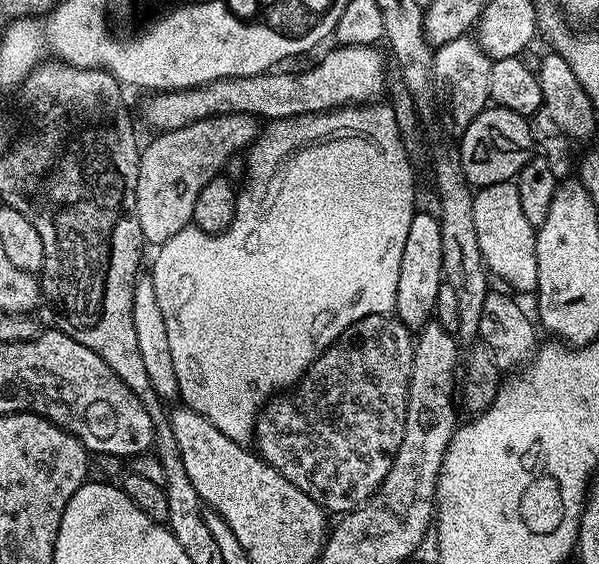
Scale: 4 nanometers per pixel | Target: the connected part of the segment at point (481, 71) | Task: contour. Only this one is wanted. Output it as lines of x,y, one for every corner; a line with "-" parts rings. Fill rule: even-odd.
472,34
454,38
454,42
446,42
435,49
432,83
436,89
438,108
442,120
444,116
445,122
456,134
463,134
466,126
470,126
470,122
474,122
474,118
489,107
492,61

